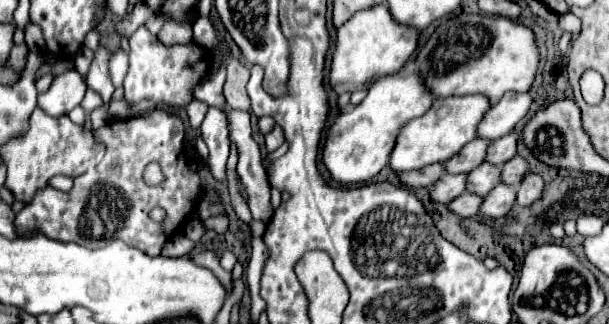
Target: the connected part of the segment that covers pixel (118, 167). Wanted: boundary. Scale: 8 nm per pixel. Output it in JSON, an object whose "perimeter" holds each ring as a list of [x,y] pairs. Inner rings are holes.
{"perimeter":[[[156,109],[150,117],[142,119],[126,119],[126,121],[110,121],[108,125],[100,127],[94,131],[96,141],[100,141],[106,147],[104,159],[96,167],[98,175],[80,175],[74,179],[74,187],[70,193],[62,193],[58,189],[44,189],[32,205],[26,205],[18,215],[16,215],[16,233],[26,235],[26,233],[40,233],[56,241],[74,241],[90,249],[98,249],[108,245],[114,239],[122,239],[126,245],[136,247],[148,255],[160,255],[162,245],[170,235],[180,231],[184,223],[188,221],[192,209],[198,203],[200,195],[200,177],[194,173],[184,155],[182,155],[182,139],[184,139],[184,123],[178,115],[172,115],[164,109]],[[150,161],[158,161],[164,173],[164,181],[156,187],[150,187],[142,179],[142,171]],[[162,207],[166,211],[166,221],[164,223],[152,223],[148,217],[150,209]]]}

